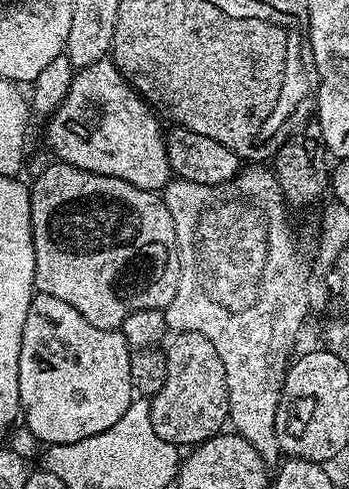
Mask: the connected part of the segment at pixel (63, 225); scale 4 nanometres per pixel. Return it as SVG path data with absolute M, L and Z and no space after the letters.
M59 160L53 161L53 166L48 166L36 178L36 183L31 183L32 195L32 243L34 244L34 284L37 291L46 296L58 296L58 300L66 300L70 308L78 308L94 328L103 330L120 330L123 320L132 312L139 309L160 309L170 304L178 292L178 276L180 275L180 257L178 244L174 232L174 220L166 208L163 197L159 193L142 188L134 188L134 184L126 184L126 180L118 180L114 176L102 176L94 172L86 172L82 168L74 168L70 164Z

